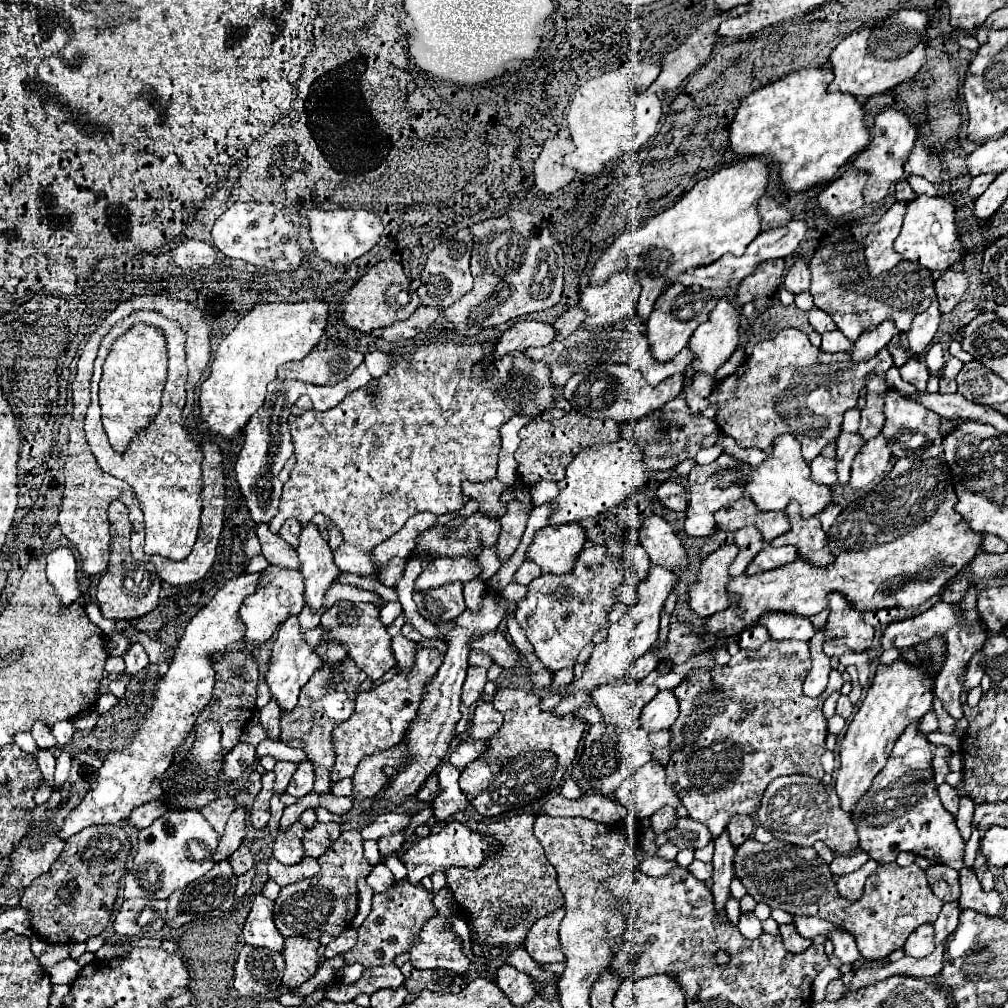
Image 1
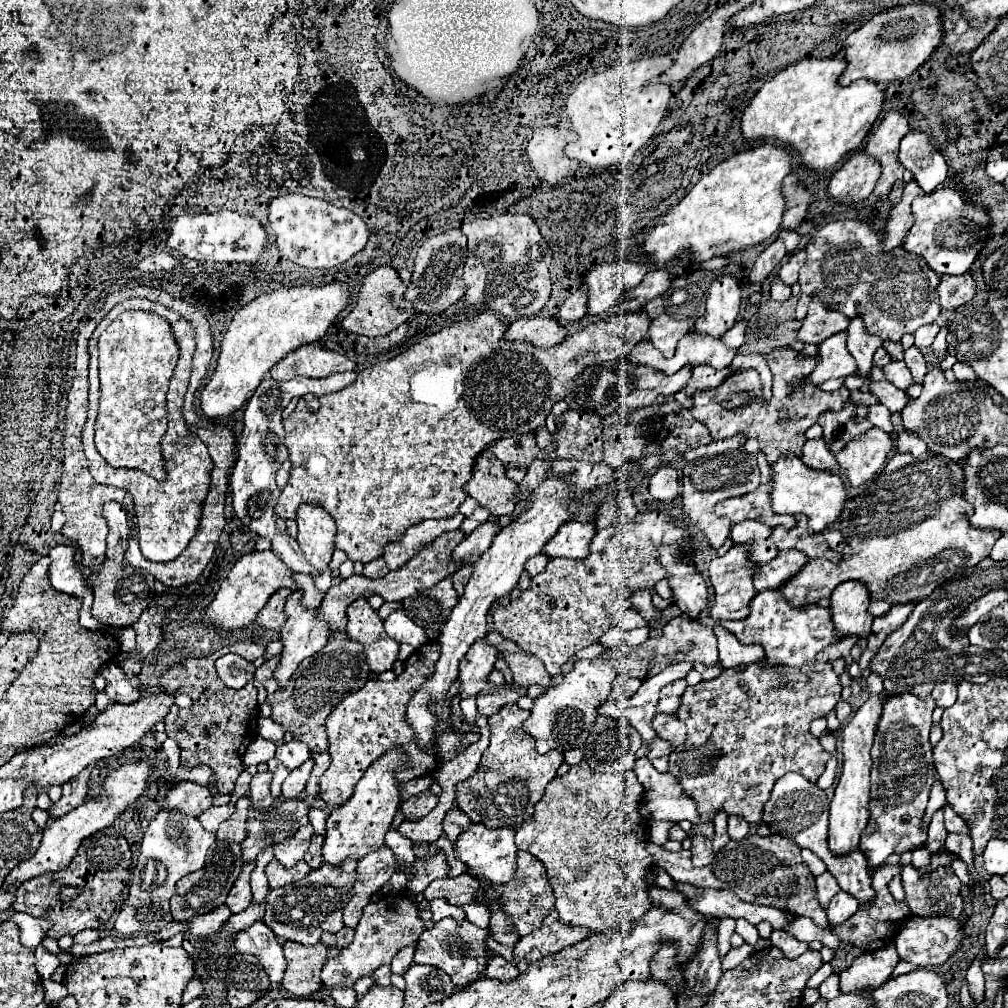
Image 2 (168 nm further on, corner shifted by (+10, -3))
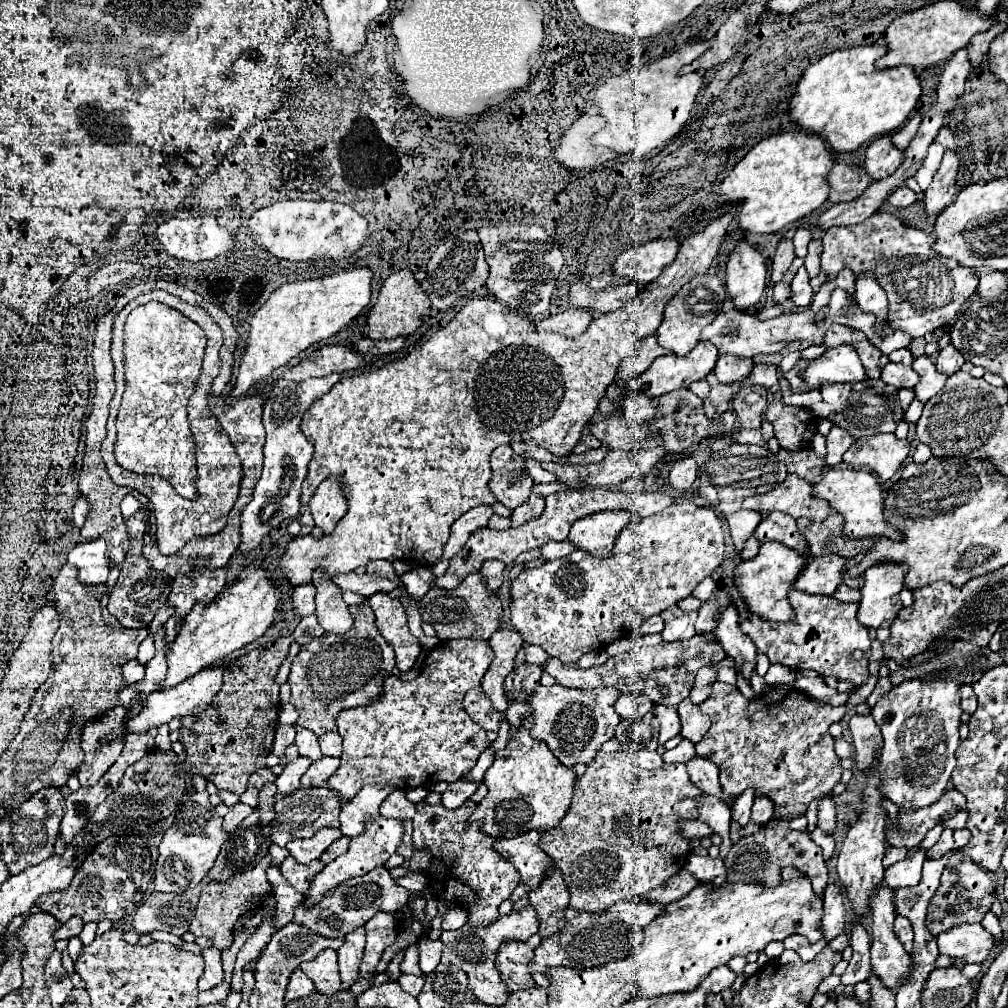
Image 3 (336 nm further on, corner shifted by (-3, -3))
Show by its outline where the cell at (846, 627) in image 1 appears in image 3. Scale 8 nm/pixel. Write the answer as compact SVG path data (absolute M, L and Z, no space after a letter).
M878 562L876 566L864 572L864 588L860 590L862 600L860 600L858 620L866 628L890 628L898 610L902 610L900 590L904 588L904 574L906 574L906 566L900 566L900 562Z

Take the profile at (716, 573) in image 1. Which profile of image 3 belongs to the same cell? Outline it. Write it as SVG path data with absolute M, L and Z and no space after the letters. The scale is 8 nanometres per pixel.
M764 542L760 552L752 560L744 560L736 568L736 586L742 592L742 600L748 606L750 614L758 614L770 622L788 622L792 620L792 606L788 602L788 592L792 590L792 582L796 582L796 574L804 570L804 562L810 558L810 552L804 554L780 544L780 542Z

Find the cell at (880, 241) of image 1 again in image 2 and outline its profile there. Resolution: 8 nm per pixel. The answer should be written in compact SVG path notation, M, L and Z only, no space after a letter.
M917 182L905 184L905 194L903 194L901 202L895 204L889 210L887 220L885 220L885 226L883 226L883 232L881 232L883 234L883 242L881 242L883 252L889 252L891 248L897 248L903 242L903 238L905 238L907 230L911 228L911 222L913 222L911 202L919 194L919 190L921 188L919 188Z

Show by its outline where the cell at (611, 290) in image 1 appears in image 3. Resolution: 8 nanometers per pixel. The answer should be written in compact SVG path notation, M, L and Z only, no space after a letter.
M658 238L638 248L632 248L632 252L622 252L612 270L614 274L628 278L642 288L660 276L662 268L676 258L678 248L680 242L676 238Z

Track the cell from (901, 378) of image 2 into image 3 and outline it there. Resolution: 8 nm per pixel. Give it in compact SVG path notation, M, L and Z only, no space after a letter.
M888 362L882 368L882 380L896 388L914 388L918 382L918 374L910 366Z

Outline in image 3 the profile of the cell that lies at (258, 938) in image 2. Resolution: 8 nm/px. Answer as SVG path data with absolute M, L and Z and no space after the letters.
M294 970L294 974L290 976L290 982L288 982L288 988L286 988L286 1002L306 998L314 992L316 992L316 988L314 988L312 980L306 978L300 970Z

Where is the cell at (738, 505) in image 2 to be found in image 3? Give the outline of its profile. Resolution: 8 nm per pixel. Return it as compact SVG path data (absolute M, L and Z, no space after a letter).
M790 474L786 482L758 496L758 500L760 500L758 512L762 512L764 516L774 510L780 510L794 518L810 518L810 520L822 522L832 514L832 508L828 506L828 502L812 494L812 484L798 478L796 474Z

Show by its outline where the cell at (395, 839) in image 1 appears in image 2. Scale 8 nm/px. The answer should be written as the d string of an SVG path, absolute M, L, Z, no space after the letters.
M381 846L381 850L375 850L359 860L357 866L357 880L353 884L353 896L351 902L343 908L343 922L349 928L355 928L363 906L369 904L369 898L391 878L391 874L397 870L393 850L389 846Z

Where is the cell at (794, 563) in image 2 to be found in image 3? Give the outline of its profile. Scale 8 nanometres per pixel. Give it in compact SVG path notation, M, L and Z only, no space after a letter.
M836 554L810 558L794 586L808 594L832 596L836 588L842 584L844 566L846 566L846 560Z

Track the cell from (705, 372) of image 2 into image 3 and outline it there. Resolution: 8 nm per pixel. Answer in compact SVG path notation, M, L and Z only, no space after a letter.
M720 354L714 374L720 382L728 384L728 382L742 382L750 376L752 372L752 358L736 358L732 354Z

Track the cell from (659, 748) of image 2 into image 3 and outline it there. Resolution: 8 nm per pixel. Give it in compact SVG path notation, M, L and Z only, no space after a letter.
M696 756L694 760L690 760L690 762L686 764L686 770L688 770L692 782L694 782L702 792L712 794L712 796L724 800L724 802L732 808L734 798L732 798L732 796L726 796L726 794L722 792L722 786L720 786L720 782L718 782L718 768L716 768L716 764L712 764L712 762L706 760L706 758Z

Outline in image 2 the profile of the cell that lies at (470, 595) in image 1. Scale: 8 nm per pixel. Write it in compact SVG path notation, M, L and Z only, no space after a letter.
M465 564L465 566L461 566L461 568L459 568L459 570L457 570L457 572L451 576L453 586L455 586L455 590L457 590L457 594L459 594L459 596L463 596L465 584L469 582L471 574L473 574L473 566L471 566L471 564Z

